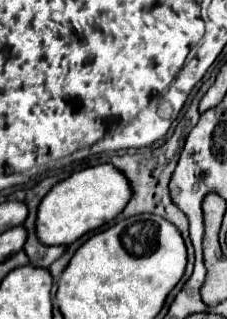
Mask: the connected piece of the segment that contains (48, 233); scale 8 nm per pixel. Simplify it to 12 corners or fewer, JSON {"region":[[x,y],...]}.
{"region":[[111,165],[59,181],[39,203],[43,245],[69,245],[131,199]]}

